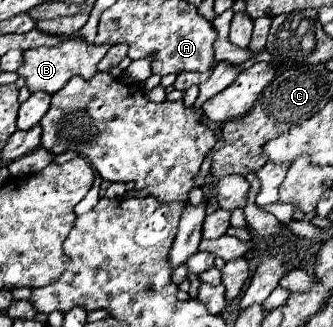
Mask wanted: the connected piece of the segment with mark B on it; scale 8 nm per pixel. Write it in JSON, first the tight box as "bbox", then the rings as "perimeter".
{"bbox":[18,39,110,95],"perimeter":[[[68,39],[58,47],[28,49],[28,51],[24,51],[24,65],[18,69],[18,75],[26,79],[26,87],[30,89],[30,93],[46,91],[46,93],[54,95],[74,75],[80,75],[86,81],[90,81],[98,73],[96,65],[100,63],[100,59],[106,55],[108,49],[110,49],[108,45],[88,45],[86,41],[80,41],[80,39]]]}

